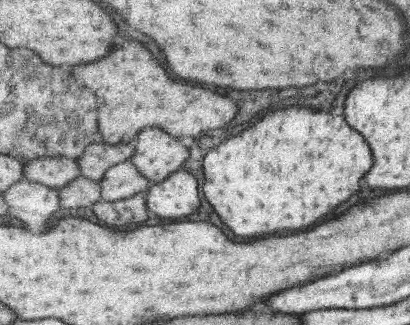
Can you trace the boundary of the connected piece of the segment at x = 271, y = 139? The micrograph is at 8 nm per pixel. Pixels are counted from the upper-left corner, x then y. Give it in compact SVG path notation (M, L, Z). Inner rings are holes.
M287 107L269 113L263 121L241 135L213 147L203 159L205 196L221 219L241 237L257 237L275 231L297 231L311 227L341 203L349 201L359 189L361 179L373 167L373 151L359 131L343 115L321 113L305 107Z

